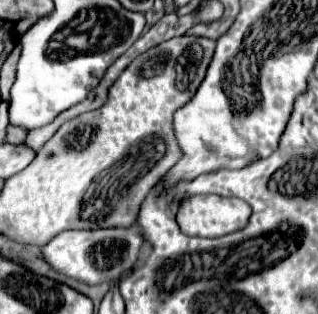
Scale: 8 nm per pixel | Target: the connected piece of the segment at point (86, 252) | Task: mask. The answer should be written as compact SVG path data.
M139 225L131 229L97 229L97 231L63 231L41 247L43 259L57 273L77 279L81 283L117 281L125 269L131 269L137 261L143 237Z

